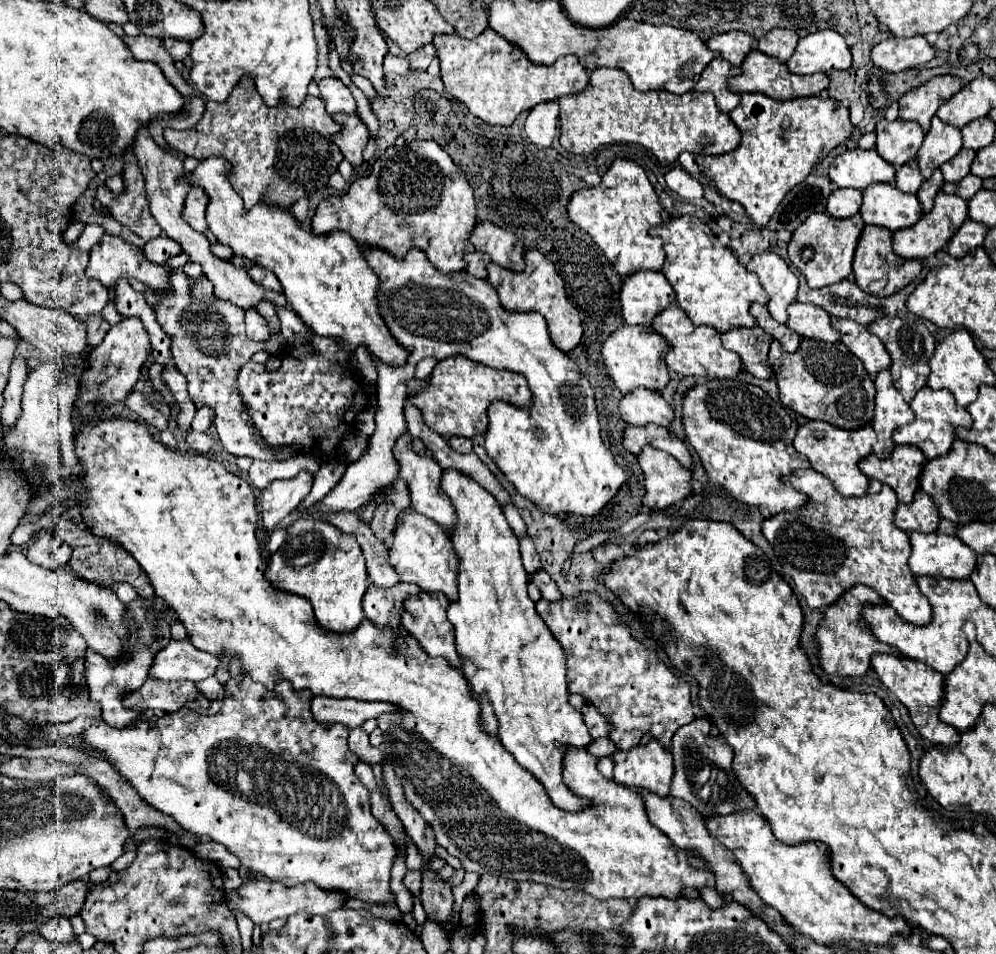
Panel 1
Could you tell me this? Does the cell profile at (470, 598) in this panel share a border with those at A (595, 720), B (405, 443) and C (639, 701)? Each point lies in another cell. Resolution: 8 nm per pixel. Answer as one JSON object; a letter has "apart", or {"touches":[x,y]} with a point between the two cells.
{"A":{"touches":[585,725]},"B":{"touches":[450,502]},"C":{"touches":[559,645]}}

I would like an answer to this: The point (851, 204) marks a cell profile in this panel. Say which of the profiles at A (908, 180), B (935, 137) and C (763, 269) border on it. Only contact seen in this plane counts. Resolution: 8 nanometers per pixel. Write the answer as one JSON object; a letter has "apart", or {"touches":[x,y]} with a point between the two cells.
{"A":"apart","B":"apart","C":"apart"}

